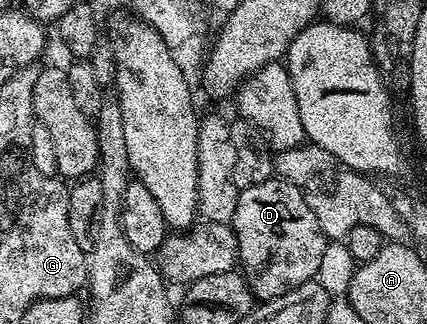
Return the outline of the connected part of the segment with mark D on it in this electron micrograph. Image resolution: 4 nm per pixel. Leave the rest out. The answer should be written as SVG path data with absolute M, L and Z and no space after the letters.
M272 176L269 180L265 180L265 184L253 184L253 188L238 191L238 196L237 212L233 212L230 226L235 230L239 245L238 265L256 299L266 300L285 296L285 292L312 281L319 273L321 256L329 239L323 234L318 216L309 208L306 193L300 187L288 182L286 178Z

